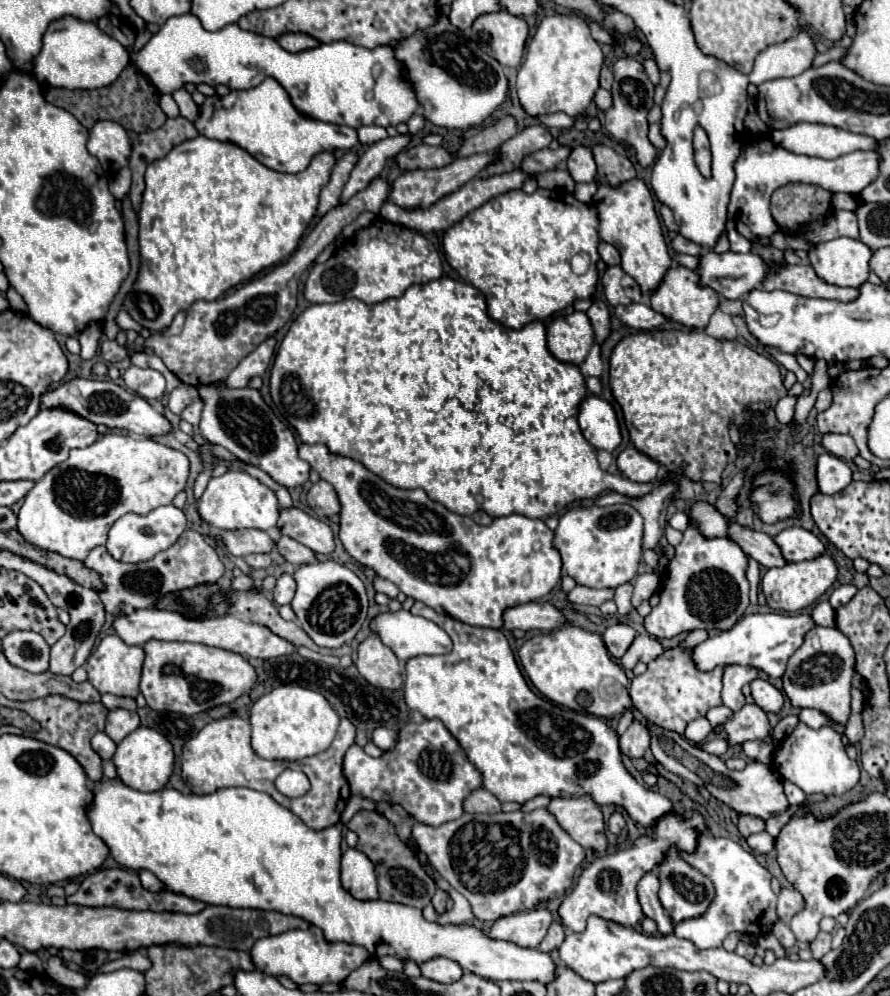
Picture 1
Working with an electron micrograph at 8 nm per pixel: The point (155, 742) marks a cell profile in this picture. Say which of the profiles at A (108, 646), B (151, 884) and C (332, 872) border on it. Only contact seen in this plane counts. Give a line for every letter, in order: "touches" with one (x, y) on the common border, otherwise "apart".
A: apart
B: apart
C: touches (138, 789)

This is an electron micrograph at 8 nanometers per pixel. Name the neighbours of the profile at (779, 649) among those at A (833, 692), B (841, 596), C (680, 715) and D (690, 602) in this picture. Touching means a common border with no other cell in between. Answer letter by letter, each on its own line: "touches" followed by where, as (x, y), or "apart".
A: touches (797, 649)
B: apart
C: touches (699, 667)
D: touches (731, 627)

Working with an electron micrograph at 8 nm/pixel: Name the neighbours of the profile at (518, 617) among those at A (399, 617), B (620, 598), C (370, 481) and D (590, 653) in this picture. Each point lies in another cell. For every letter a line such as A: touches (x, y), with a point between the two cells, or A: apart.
A: apart
B: apart
C: touches (516, 606)
D: touches (556, 628)

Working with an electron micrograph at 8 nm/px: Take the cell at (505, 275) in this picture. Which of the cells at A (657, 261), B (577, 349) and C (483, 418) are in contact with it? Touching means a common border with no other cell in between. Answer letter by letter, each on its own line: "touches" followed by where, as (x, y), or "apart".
A: touches (598, 221)
B: touches (554, 316)
C: touches (492, 317)

